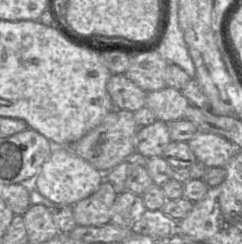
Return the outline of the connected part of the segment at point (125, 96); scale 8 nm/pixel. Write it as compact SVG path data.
M124 74L112 75L107 91L116 109L135 112L145 106L147 93Z

